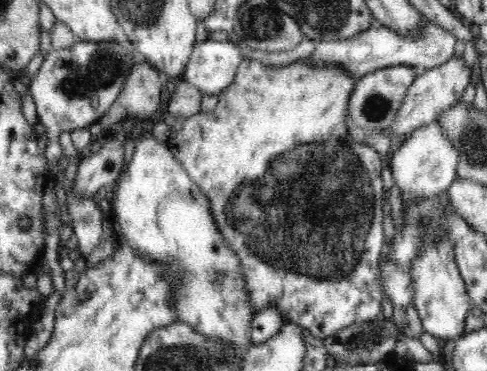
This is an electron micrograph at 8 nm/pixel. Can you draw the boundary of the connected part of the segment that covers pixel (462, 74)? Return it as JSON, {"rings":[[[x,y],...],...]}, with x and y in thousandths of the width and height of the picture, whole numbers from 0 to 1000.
{"rings":[[[936,151],[920,159],[908,175],[864,189],[862,199],[854,205],[846,229],[838,237],[836,256],[825,288],[819,294],[817,310],[809,321],[809,332],[797,345],[803,372],[819,377],[842,372],[852,348],[887,332],[908,296],[940,278],[953,240],[967,224],[967,189],[957,178],[951,156],[943,159]]]}

